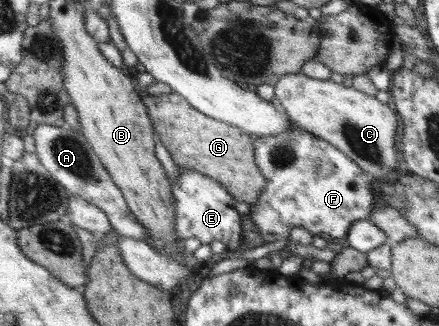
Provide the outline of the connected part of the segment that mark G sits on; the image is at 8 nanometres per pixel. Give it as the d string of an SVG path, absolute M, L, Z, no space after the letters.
M178 94L142 98L150 108L153 133L161 140L177 166L220 181L238 202L254 204L258 200L266 186L266 179L254 163L254 136L242 132L238 126L202 114Z

